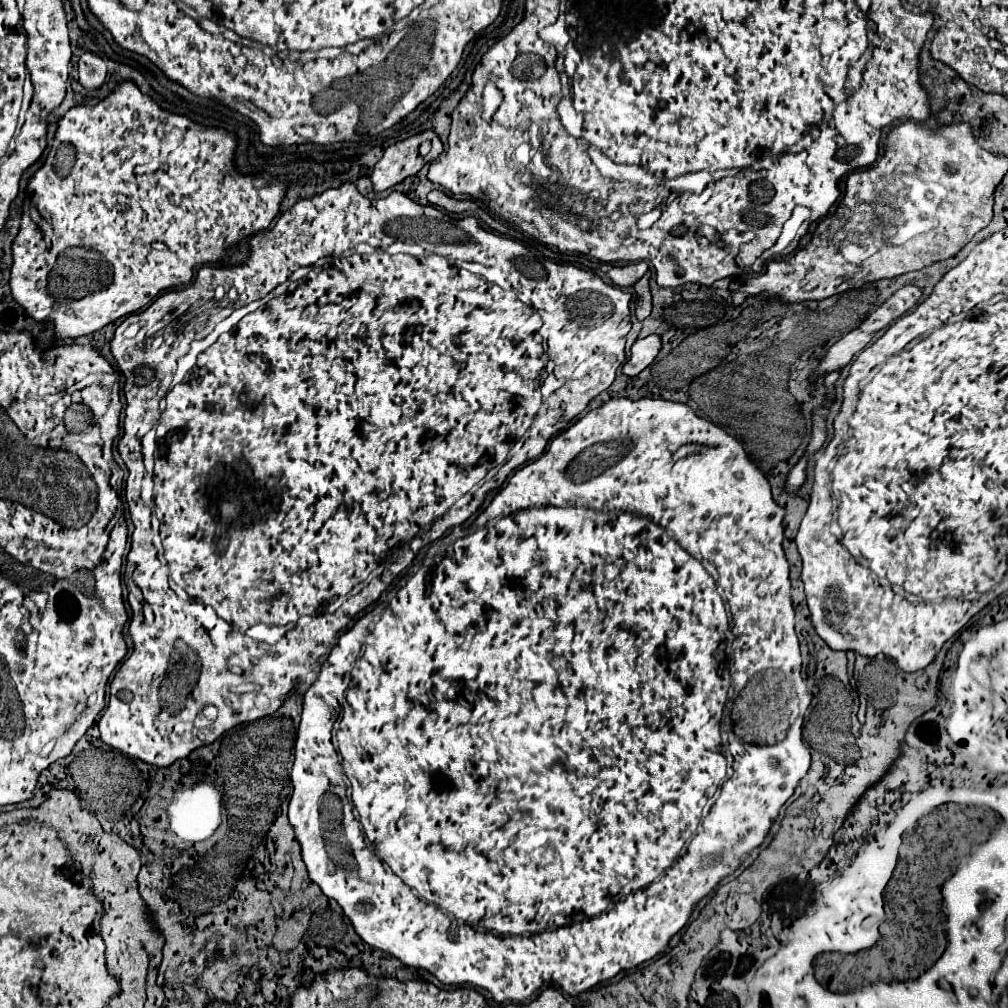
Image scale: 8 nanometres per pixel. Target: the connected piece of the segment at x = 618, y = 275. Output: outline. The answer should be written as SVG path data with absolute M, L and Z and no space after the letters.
M639 261L639 263L629 263L623 267L609 267L607 277L611 279L611 283L619 287L633 287L643 277L645 271L647 271L647 263Z

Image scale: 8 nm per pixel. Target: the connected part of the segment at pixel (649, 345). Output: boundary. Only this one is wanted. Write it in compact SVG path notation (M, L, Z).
M647 335L643 339L637 339L631 347L631 357L623 365L623 373L629 377L639 375L647 365L651 365L661 351L661 337L659 335Z

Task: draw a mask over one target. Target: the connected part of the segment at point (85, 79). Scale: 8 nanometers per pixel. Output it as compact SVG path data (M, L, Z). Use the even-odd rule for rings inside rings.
M85 51L79 59L79 81L85 89L97 89L103 85L107 75L105 61L93 51Z

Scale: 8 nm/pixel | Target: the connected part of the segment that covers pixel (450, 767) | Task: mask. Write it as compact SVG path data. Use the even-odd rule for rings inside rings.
M643 397L643 399L639 399L639 401L631 401L631 399L611 399L611 401L609 401L609 403L605 403L605 405L601 405L601 407L597 407L597 409L593 409L593 411L589 411L589 413L587 413L587 415L585 415L585 417L581 417L581 419L579 419L579 421L577 421L577 423L573 423L573 425L571 425L571 427L567 427L567 429L565 429L565 431L563 431L563 433L561 433L561 435L557 435L557 437L555 437L555 439L553 439L553 441L551 441L551 445L549 445L549 449L547 449L547 453L543 453L543 455L541 455L541 457L539 457L539 459L537 459L537 461L533 461L533 463L529 463L529 465L525 465L525 467L521 467L521 469L517 469L517 471L515 471L515 473L513 473L513 475L511 475L511 477L509 477L509 479L507 479L507 483L505 483L505 487L503 487L503 489L499 489L499 493L497 493L497 495L495 495L495 499L493 499L493 501L491 501L491 503L489 503L489 507L487 507L487 509L485 509L485 511L483 511L483 513L479 513L479 515L477 515L477 519L475 519L475 521L473 521L473 529L477 529L477 531L475 531L475 533L469 533L469 535L465 535L465 537L461 537L461 539L457 539L457 541L453 541L453 543L451 543L451 545L449 545L449 547L447 547L447 549L445 549L445 551L443 551L443 553L441 553L441 555L439 555L439 557L435 557L435 561L433 561L433 567L429 567L429 569L427 569L427 567L421 567L421 569L419 569L419 571L417 571L417 573L415 573L415 575L411 575L411 577L409 577L409 579L407 579L407 583L405 583L405 585L403 585L403 587L401 587L401 589L399 589L399 593L397 593L397 595L395 595L395 597L393 597L393 599L391 599L391 603L389 603L389 607L387 607L387 609L385 609L385 613L383 613L383 617L381 617L381 619L379 619L379 623L377 623L377 625L375 625L375 629L373 629L373 631L371 631L371 633L369 633L369 632L370 632L370 631L369 631L369 629L368 629L368 627L369 627L369 624L370 624L370 623L371 623L371 622L372 622L372 612L370 612L370 613L368 613L368 614L366 614L366 615L365 615L365 616L364 616L364 617L362 617L362 618L361 618L361 619L359 619L359 620L358 620L358 621L357 621L357 622L356 622L356 623L355 623L355 624L354 624L354 625L353 625L353 626L352 626L352 627L353 627L353 629L352 629L352 627L351 627L351 628L350 628L350 629L349 629L349 630L348 630L348 631L347 631L347 632L345 632L345 635L343 635L343 637L341 637L341 639L339 639L339 643L341 643L341 645L342 645L342 647L341 647L341 645L339 645L339 643L337 643L337 645L335 645L335 647L333 647L333 651L331 651L331 655L329 655L329 657L327 657L327 661L325 661L325 663L323 663L323 667L321 667L321 675L319 675L319 679L317 679L317 681L315 681L315 683L313 683L313 684L312 684L312 685L311 685L311 687L310 687L310 688L309 688L309 689L308 689L308 690L307 690L307 691L306 691L306 692L305 692L305 693L304 693L304 694L303 694L303 715L301 715L301 725L299 725L299 733L297 733L297 741L295 741L295 763L293 763L293 771L291 771L291 781L293 781L293 795L291 795L291 803L289 803L289 821L291 821L291 825L293 825L293 829L295 829L295 835L297 835L297 841L299 841L299 843L301 843L301 855L303 855L303 861L305 861L305 865L307 865L307 871L309 871L309 877L311 877L311 879L313 879L313 881L315 881L315 883L317 883L317 885L319 885L319 887L321 887L321 891L323 891L323 893L325 893L325 895L327 895L327 897L329 897L329 899L335 899L335 901L337 901L337 903L339 903L339 905L341 905L341 907L343 907L343 911L345 911L345 915L347 915L347 917L349 917L349 919L351 919L351 923L353 923L353 927L355 927L355 931L357 931L357 933L359 933L359 935L361 935L361 939L365 939L365 943L369 943L369 945L371 945L371 947L375 947L375 949L381 949L381 951L385 951L385 953L391 953L391 955L393 955L393 957L397 957L397 959L399 959L399 961L401 961L401 963L403 963L403 965L409 965L409 967L419 967L419 969L427 969L427 971L429 971L429 973L431 973L431 975L433 975L433 977L437 977L437 979L439 979L439 981L441 981L441 983L445 983L445 985L467 985L467 983L469 983L469 985L473 985L473 987L479 987L479 989L485 989L485 991L487 991L487 993L489 993L489 995L491 995L491 999L493 999L493 1001L495 1001L495 1003L499 1003L499 1005L501 1005L501 1003L513 1003L513 1001L515 1001L515 1003L523 1003L523 1001L527 1001L527 999L529 999L529 997L531 997L531 995L535 995L535 993L537 993L537 991L541 991L541 989L543 989L543 987L545 987L545 983L553 983L553 985L557 985L557 987L561 987L561 989L563 989L563 991L565 991L565 993L567 993L567 995L573 995L573 997L575 997L575 995L579 995L579 993L583 993L583 991L587 991L587 989L591 989L591 987L595 987L595 985L597 985L597 983L603 983L603 981L609 981L609 979L613 979L613 977L615 977L615 975L617 975L617 973L619 973L619 971L625 971L625 969L635 969L635 967L637 967L637 965L641 965L641 963L645 963L645 961L649 961L649 959L653 959L653 957L655 957L655 955L657 955L657 953L661 953L661 951L665 951L665 947L667 947L667 943L669 943L669 939L671 939L671 937L673 937L673 935L675 935L675 933L677 933L677 931L679 931L679 929L681 929L681 927L683 927L683 925L685 925L685 923L687 923L687 919L689 919L689 915L691 915L691 911L693 911L693 907L695 907L695 903L697 903L697 901L699 901L699 899L703 899L703 897L705 897L705 895L707 895L707 893L709 893L709 891L711 891L711 889L713 889L713 887L715 887L715 885L717 885L717 883L719 883L719 881L721 881L721 879L723 879L723 877L727 877L727 875L731 875L731 873L733 873L733 871L735 871L735 869L737 869L737 867L739 867L739 865L741 865L741 861L743 861L743 859L745 859L745 857L747 857L747 855L749 855L749 853L751 853L751 851L753 851L753 849L755 849L755 847L759 847L759 845L761 845L761 843L763 843L763 839L765 839L765 835L767 835L767 831L769 831L769 827L771 827L771 823L773 823L773 821L775 821L775 819L777 819L777 813L779 813L779 809L781 809L781 805L783 805L783 803L785 803L785 801L787 801L787 799L789 799L789 797L791 797L791 795L793 795L793 791L795 791L795 787L797 787L797 783L799 783L799 781L801 781L801 777L803 777L803 775L805 775L805 773L807 773L807 769L809 769L809 765L811 765L811 757L809 757L809 749L807 749L807 747L805 747L805 745L803 745L803 739L801 739L801 727L799 727L799 731L797 731L797 733L787 733L787 737L785 737L785 739L783 739L783 741L779 741L779 743L775 743L775 745L753 745L753 743L743 743L743 741L741 741L741 739L737 739L737 737L735 737L735 735L733 735L733 733L729 733L729 743L728 743L728 742L723 742L723 743L722 743L722 745L721 745L721 735L719 735L719 725L721 725L721 717L723 717L723 707L725 707L725 701L727 701L727 689L729 689L729 673L730 673L730 677L731 677L731 686L730 686L730 688L731 688L731 687L733 687L733 689L735 689L735 691L739 691L739 689L741 689L741 687L743 687L743 685L745 685L745 683L747 683L747 679L749 679L749 677L753 677L753 675L755 675L755 673L757 673L757 669L781 669L781 673L783 673L783 675L785 675L785 677L787 677L787 679L791 679L791 681L793 681L793 687L795 687L795 691L797 691L797 695L801 695L801 697L803 697L803 699L805 699L805 683L803 683L803 679L801 679L801 653L799 653L799 639L798 639L798 637L797 637L797 633L795 633L795 627L793 627L793 617L795 617L795 611L793 611L793 607L791 607L791 593L789 593L789 591L791 591L791 583L789 583L789 565L787 565L787 559L785 559L785 553L783 553L783 547L781 547L781 541L783 541L783 525L781 525L781 521L783 521L783 515L785 515L785 511L783 511L783 509L781 509L781 507L779 507L779 505L777 505L777 503L775 503L775 501L773 501L773 495L771 495L771 487L769 487L769 481L767 481L767 479L765 479L765 475L763 475L763 473L761 473L761 471L759 471L759 469L757 469L757 467L755 467L755 465L753 465L753 463L751 463L751 459L749 459L749 457L747 457L747 453L745 453L745 451L743 451L743 445L741 445L741 443L739 443L739 441L735 441L735 439L733 439L733 437L731 437L731 435L727 435L727 433L725 433L725 431L723 431L723 429L719 429L719 427L715 427L715 425L713 425L713 423L709 423L709 421L705 421L705 419L701 419L701 417L697 417L697 415L695 415L695 413L693 413L693 409L691 409L691 407L689 407L689 405L683 405L683 403L673 403L673 401L665 401L665 399L649 399L649 397ZM685 439L705 439L705 441L707 441L707 445L709 445L709 451L705 451L705 453L697 453L697 455L689 455L689 457L685 457L685 459L679 459L679 461L673 461L673 451L675 451L675 447L679 447L679 445L683 445L683 443L685 443ZM366 636L367 636L367 643L365 643L365 645L367 645L367 647L365 647L365 653L363 653L363 657L361 657L361 659L359 659L359 661L357 661L357 659L358 659L358 658L359 658L359 656L360 656L360 655L361 655L361 650L362 650L362 647L363 647L363 646L364 646L364 645L363 645L363 643L361 643L361 642L362 642L362 641L363 641L363 639L364 639L364 638L365 638L365 637L366 637ZM341 703L345 703L345 715L343 715L343 721L341 721L341 729L339 729L339 733L337 733L337 739L339 739L339 753L341 753L341 757L343 757L343 767L341 767L341 763L339 763L339 755L337 755L337 751L335 751L335 747L333 747L333 743L331 743L331 731L333 731L333 725L335 725L335 721L337 721L337 717L339 717L339 715L341 715ZM343 771L345 771L345 775L347 775L347 777L349 777L349 781L351 781L351 787L353 787L353 793L351 793L351 799L353 799L353 805L355 805L355 809L357 809L357 811L359 811L359 821L361 821L361 825L359 825L359 823L357 823L357 819L355 819L355 817L353 817L353 807L351 807L351 803L349 803L349 797L347 797L347 785L345 785L345 781L343 781ZM381 861L385 861L385 863L387 863L387 865L389 865L389 867L391 867L391 869L393 869L393 873L387 873L387 869L385 869L385 867L383 867L383 863L381 863ZM623 897L627 897L627 899L625 899L625 901L621 901L621 905L615 905L615 907L613 907L613 909L609 909L609 913L607 913L607 911L605 911L605 909L607 909L607 907L609 907L609 903L613 903L613 901L619 901L619 899L623 899ZM421 899L427 899L427 901L431 901L431 903L437 903L437 905L439 905L439 907L443 907L443 909L445 909L445 911L449 911L449 913L453 913L453 915L455 915L455 917L457 917L457 919L463 919L463 921L465 921L465 923L469 923L469 925L471 925L471 927L485 927L485 929L495 929L495 931L499 931L499 933L505 933L505 935L511 935L511 937L505 937L505 935L493 935L493 933L489 933L489 931L479 931L479 929L471 929L471 927L459 927L459 931L457 931L457 939L455 939L455 941L451 941L451 939L449 939L449 927L451 927L451 919L449 919L449 917L445 917L445 913L441 913L441 911L439 911L439 909L437 909L437 907L433 907L433 905L427 905L427 903L425 903L425 901L421 901Z

